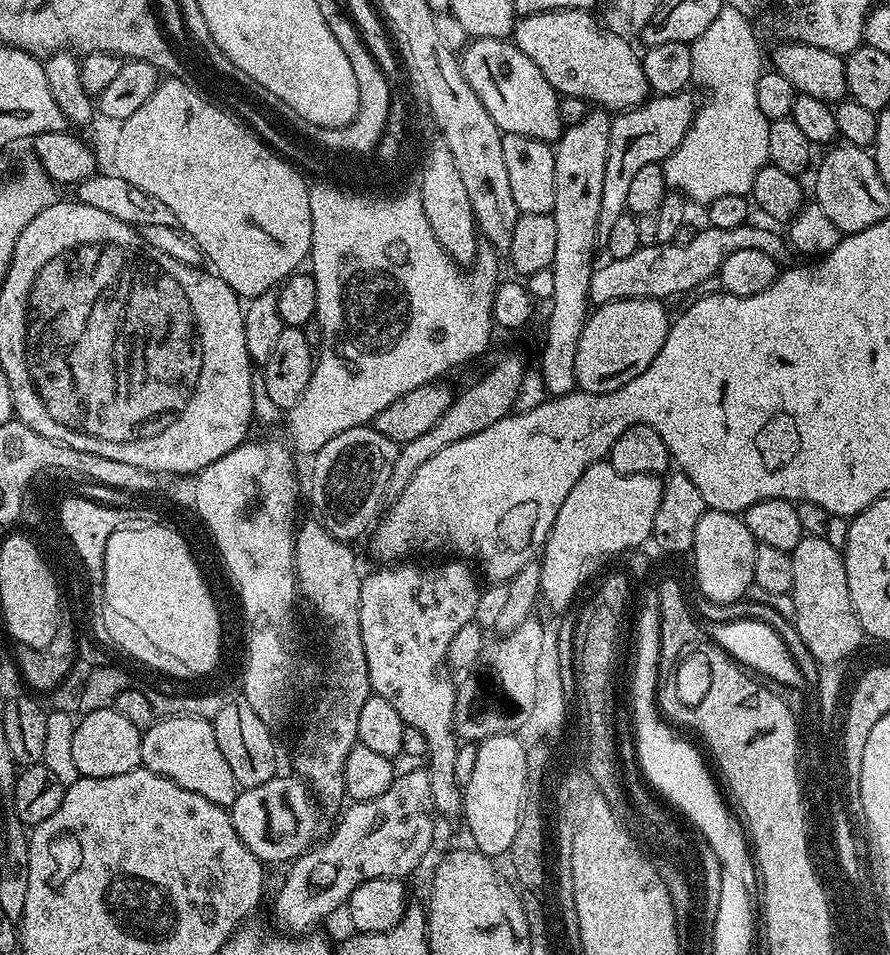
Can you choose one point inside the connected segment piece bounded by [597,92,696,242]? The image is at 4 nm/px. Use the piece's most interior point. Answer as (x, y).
(645, 135)

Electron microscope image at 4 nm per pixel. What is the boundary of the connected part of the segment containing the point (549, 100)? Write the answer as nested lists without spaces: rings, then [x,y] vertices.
[[[473,39],[463,49],[459,62],[466,82],[470,82],[470,90],[478,94],[482,106],[486,106],[486,114],[494,118],[501,133],[522,134],[549,142],[559,140],[562,131],[558,114],[560,96],[550,82],[546,82],[542,70],[538,70],[511,39]]]

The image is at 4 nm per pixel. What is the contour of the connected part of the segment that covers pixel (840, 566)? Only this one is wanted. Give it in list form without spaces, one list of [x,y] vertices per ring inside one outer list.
[[[804,535],[794,546],[791,552],[794,562],[794,586],[791,590],[791,598],[794,602],[794,614],[792,620],[796,624],[796,632],[800,635],[800,640],[804,643],[804,648],[817,660],[820,666],[836,666],[839,660],[844,660],[856,647],[860,640],[865,639],[862,626],[858,622],[858,614],[850,602],[850,586],[846,586],[846,566],[841,552],[834,550],[830,542],[823,536]]]

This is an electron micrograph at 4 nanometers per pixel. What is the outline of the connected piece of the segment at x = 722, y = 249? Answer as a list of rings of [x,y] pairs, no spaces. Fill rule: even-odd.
[[[749,222],[740,227],[730,227],[729,229],[719,229],[712,225],[701,227],[695,234],[693,241],[677,244],[649,244],[641,245],[634,254],[627,258],[609,259],[608,264],[593,267],[592,277],[590,278],[590,290],[588,291],[589,301],[593,305],[599,306],[608,304],[611,300],[638,300],[647,298],[649,300],[667,301],[667,296],[676,296],[679,292],[692,292],[699,284],[704,284],[708,279],[715,277],[720,271],[722,262],[730,258],[730,254],[738,254],[741,250],[761,250],[764,254],[770,254],[770,258],[777,260],[777,263],[785,263],[786,250],[788,246],[785,237],[768,228],[754,226],[755,223]]]

